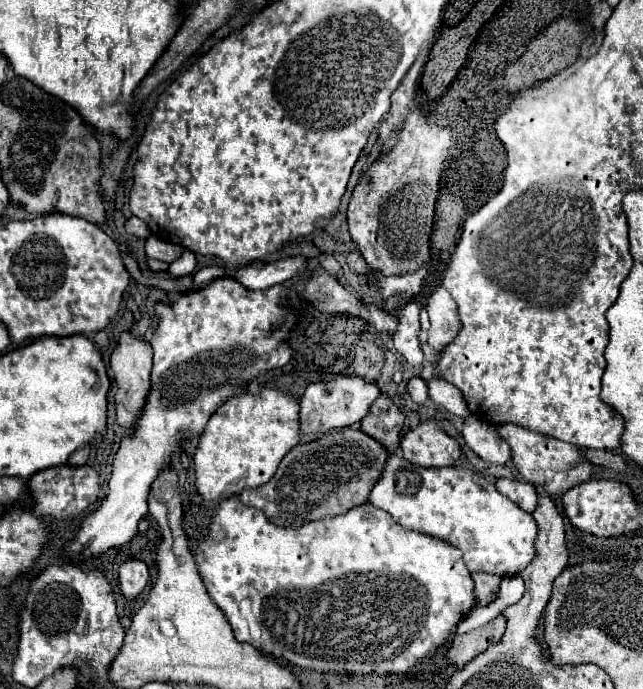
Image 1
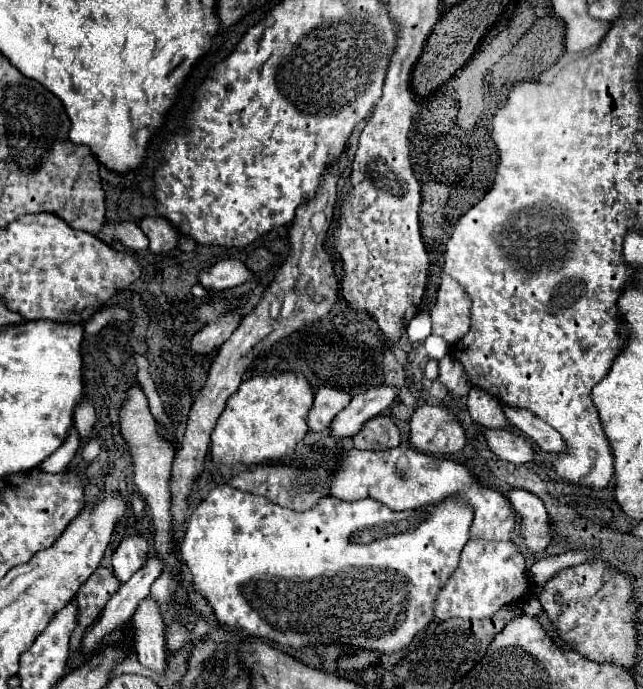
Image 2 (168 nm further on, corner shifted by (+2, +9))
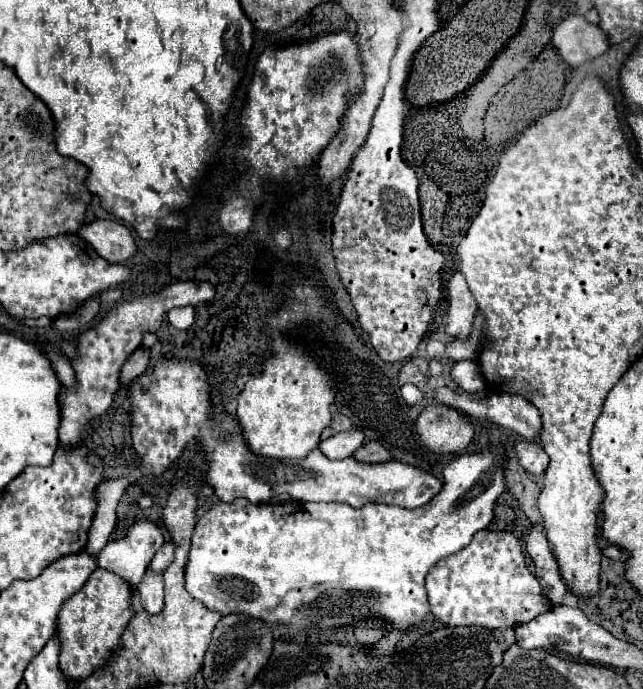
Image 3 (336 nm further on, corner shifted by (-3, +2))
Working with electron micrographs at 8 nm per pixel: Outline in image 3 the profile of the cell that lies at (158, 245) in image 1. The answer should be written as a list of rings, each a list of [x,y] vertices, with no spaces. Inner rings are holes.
[[[93,220],[83,224],[77,234],[87,240],[107,262],[125,262],[137,250],[131,232],[117,220]]]

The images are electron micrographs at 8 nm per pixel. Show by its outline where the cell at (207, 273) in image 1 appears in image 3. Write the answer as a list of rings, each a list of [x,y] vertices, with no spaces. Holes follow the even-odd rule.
[[[183,306],[183,308],[173,308],[167,314],[167,320],[171,326],[175,326],[177,330],[187,330],[193,320],[195,320],[195,308],[193,306]]]

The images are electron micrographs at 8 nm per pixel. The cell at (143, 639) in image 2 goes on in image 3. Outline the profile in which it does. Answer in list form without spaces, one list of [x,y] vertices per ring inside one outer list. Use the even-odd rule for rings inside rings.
[[[147,568],[137,590],[141,604],[149,614],[159,614],[163,610],[163,574],[151,572],[151,568]]]

